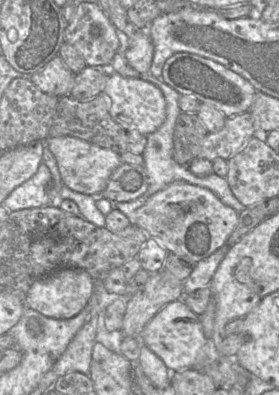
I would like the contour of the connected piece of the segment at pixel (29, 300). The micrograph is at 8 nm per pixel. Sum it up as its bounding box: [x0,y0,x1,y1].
[25,269,94,319]

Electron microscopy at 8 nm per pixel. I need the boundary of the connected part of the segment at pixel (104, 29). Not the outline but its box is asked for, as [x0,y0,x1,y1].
[65,2,120,69]

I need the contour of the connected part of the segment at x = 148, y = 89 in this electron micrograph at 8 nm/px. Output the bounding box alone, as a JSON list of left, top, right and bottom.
[104,72,165,135]

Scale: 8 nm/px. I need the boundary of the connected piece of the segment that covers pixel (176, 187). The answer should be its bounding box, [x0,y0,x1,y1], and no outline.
[129,182,239,262]

